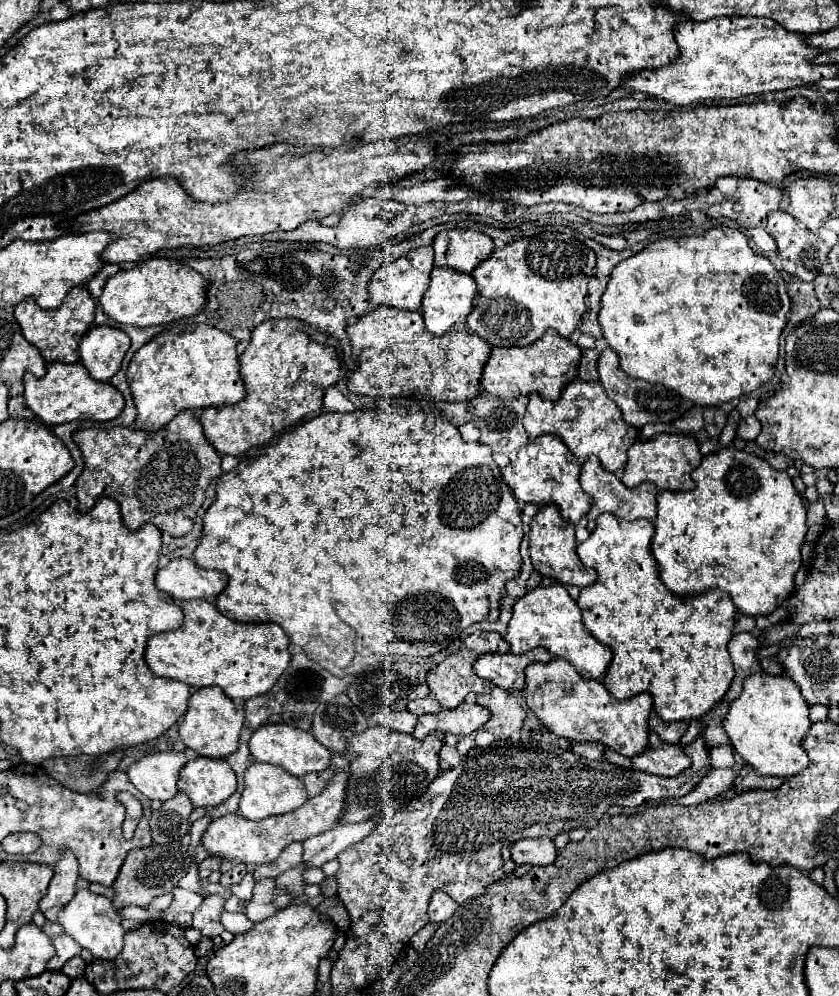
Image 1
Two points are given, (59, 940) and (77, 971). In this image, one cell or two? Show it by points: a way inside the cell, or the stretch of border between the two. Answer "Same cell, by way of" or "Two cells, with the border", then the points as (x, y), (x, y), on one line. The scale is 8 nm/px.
Two cells, with the border (61, 971), (62, 967), (70, 959), (72, 959), (72, 957), (80, 955)

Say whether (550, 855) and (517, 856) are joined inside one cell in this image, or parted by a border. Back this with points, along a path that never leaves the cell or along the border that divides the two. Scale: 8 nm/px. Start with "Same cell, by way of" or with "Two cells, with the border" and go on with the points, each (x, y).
Same cell, by way of (527, 857)

